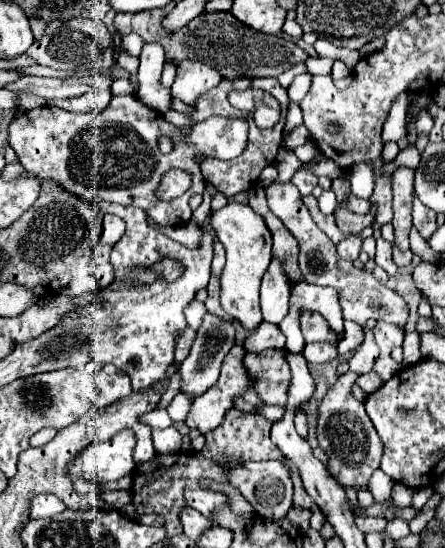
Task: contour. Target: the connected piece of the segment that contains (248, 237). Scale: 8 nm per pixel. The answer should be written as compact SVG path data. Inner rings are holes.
M233 200L221 210L211 212L209 224L227 252L227 264L221 276L221 308L229 318L237 320L247 332L253 332L263 322L259 308L259 286L267 266L273 260L269 228L265 226L265 220L247 204L239 204Z

